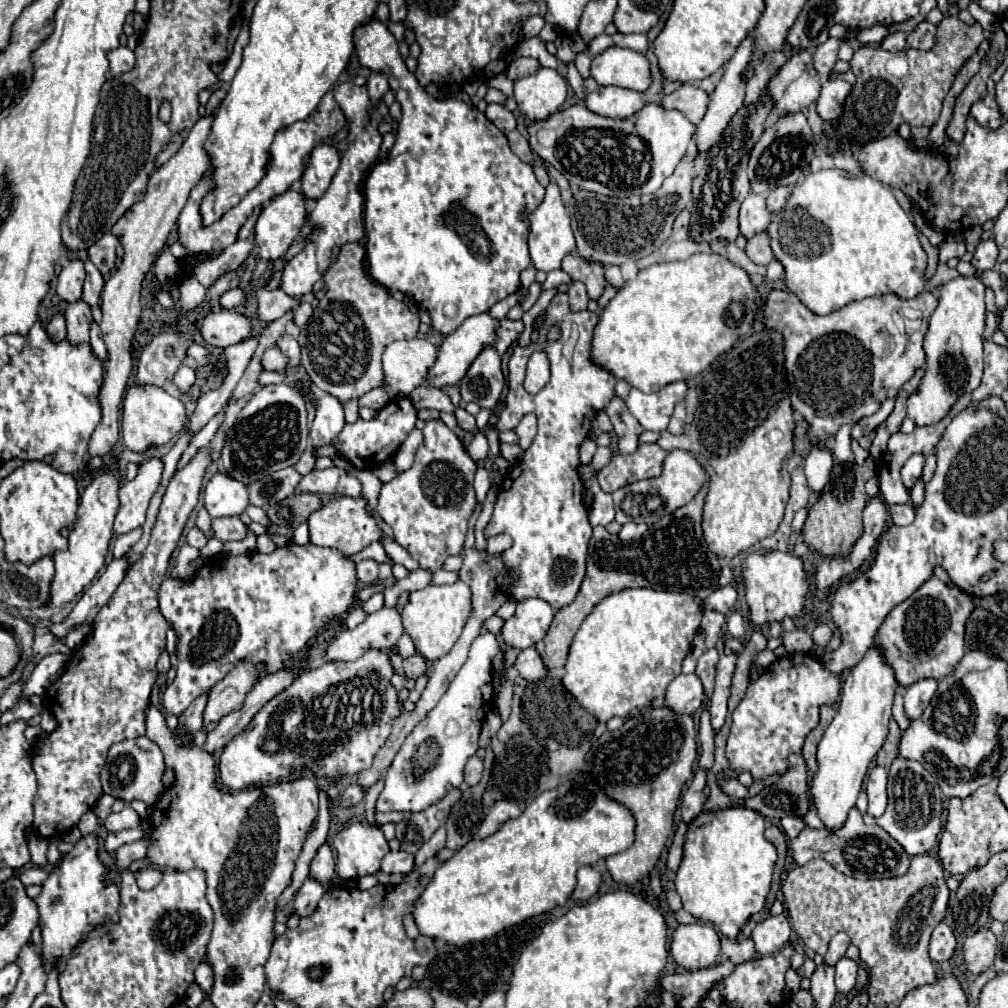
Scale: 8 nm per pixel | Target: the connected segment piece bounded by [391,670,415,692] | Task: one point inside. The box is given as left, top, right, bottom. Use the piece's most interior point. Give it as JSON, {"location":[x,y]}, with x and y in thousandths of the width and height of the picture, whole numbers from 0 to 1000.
{"location":[395,677]}

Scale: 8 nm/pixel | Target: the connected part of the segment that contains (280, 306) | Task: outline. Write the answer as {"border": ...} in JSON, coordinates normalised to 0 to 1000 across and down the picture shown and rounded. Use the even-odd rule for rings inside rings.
{"border":[[[255,286],[253,292],[255,292],[255,300],[257,300],[255,317],[261,319],[261,321],[267,321],[267,319],[275,317],[277,313],[281,313],[283,310],[287,310],[295,304],[295,300],[279,288],[265,290],[261,286]]]}

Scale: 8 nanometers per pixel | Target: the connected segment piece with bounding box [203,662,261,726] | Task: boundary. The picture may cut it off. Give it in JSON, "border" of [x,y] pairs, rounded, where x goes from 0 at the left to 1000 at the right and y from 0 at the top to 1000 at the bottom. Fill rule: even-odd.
{"border":[[[239,657],[219,677],[215,677],[205,688],[207,698],[203,700],[201,718],[205,720],[207,716],[217,716],[229,704],[239,702],[243,690],[247,688],[257,671],[257,665],[259,661],[253,661],[249,657]]]}

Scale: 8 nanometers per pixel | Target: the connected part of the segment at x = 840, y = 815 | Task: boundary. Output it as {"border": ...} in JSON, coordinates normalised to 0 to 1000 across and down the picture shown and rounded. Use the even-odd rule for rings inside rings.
{"border":[[[862,643],[856,655],[842,667],[834,683],[834,696],[828,712],[820,720],[813,740],[811,740],[811,766],[803,778],[803,788],[811,810],[822,825],[830,825],[838,813],[844,800],[854,786],[856,772],[862,764],[864,754],[874,744],[880,732],[880,720],[884,714],[884,700],[888,692],[888,667],[878,659],[874,645]]]}

